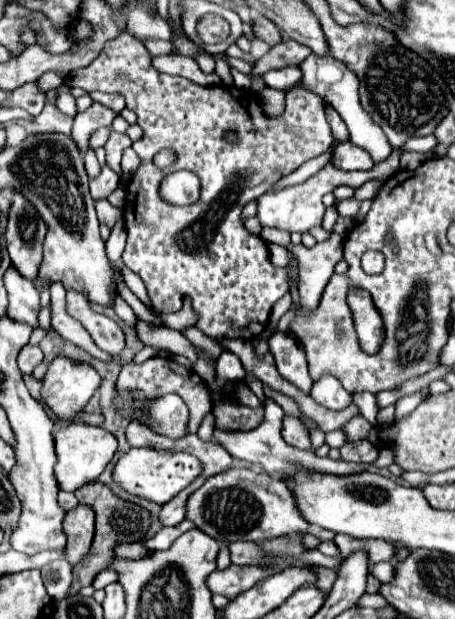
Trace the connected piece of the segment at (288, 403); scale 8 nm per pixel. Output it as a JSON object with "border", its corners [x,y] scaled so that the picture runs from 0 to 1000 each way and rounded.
{"border":[[[582,624],[582,640],[596,640],[604,649],[613,649],[613,656],[618,656],[631,669],[644,669],[644,672],[662,675],[662,666],[657,666],[657,659],[653,659],[653,653],[648,653],[644,643],[635,643],[635,640],[626,640],[626,637],[613,637],[613,633],[600,633],[591,624]]]}

